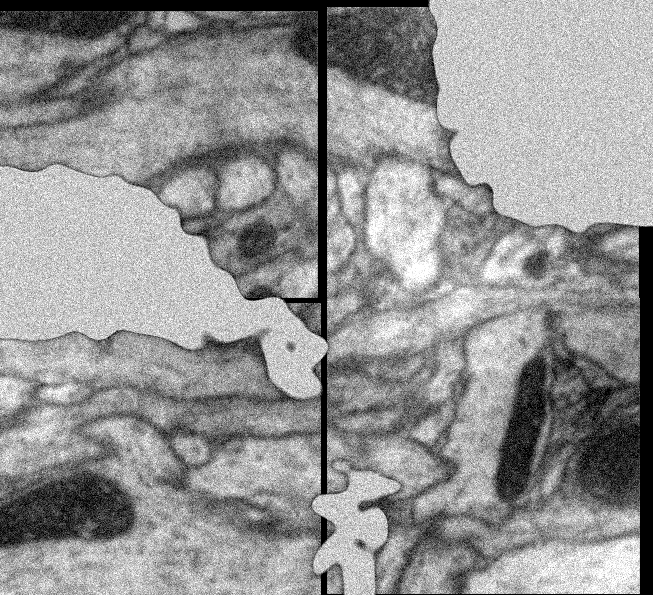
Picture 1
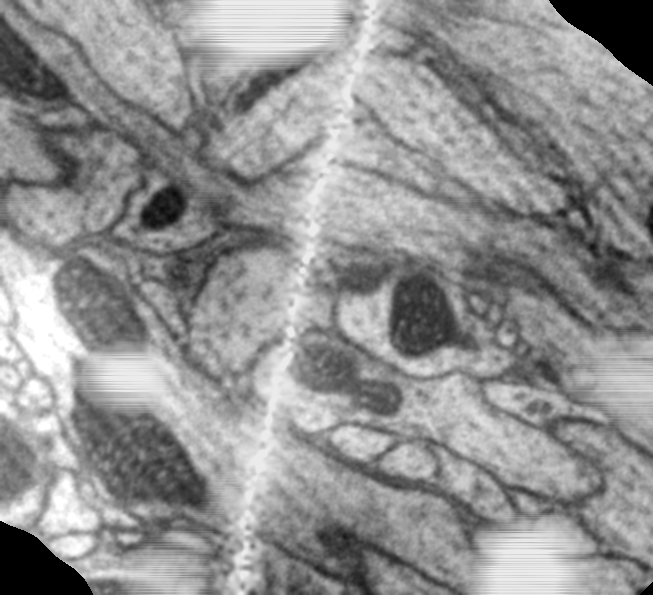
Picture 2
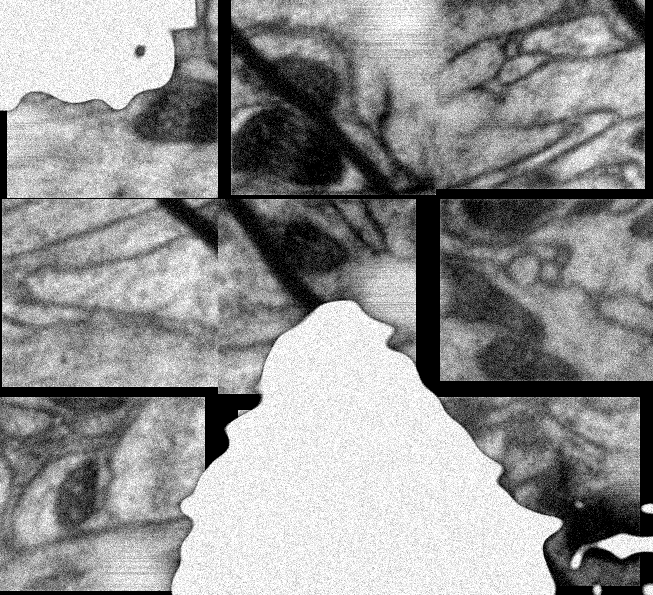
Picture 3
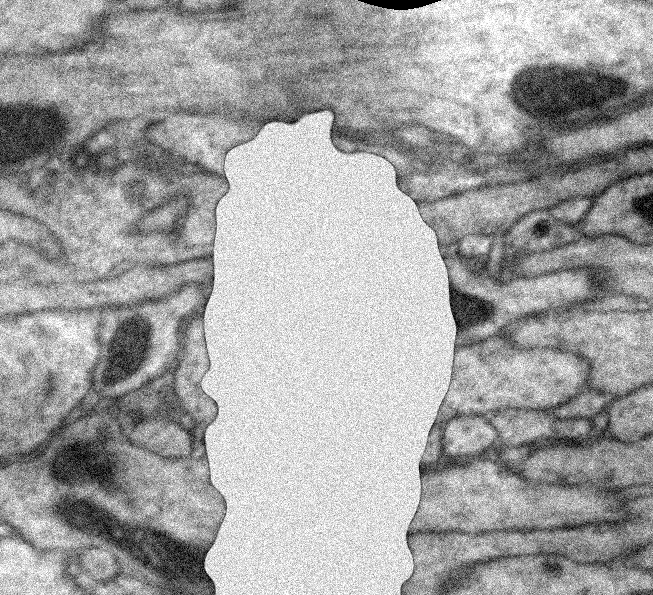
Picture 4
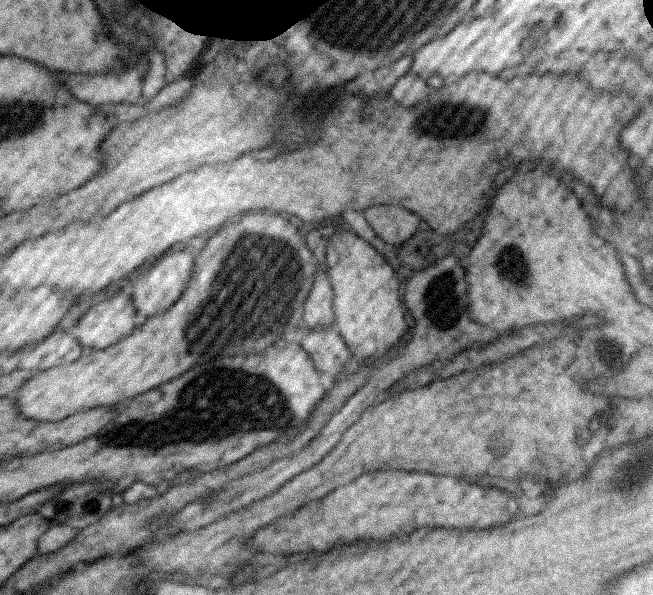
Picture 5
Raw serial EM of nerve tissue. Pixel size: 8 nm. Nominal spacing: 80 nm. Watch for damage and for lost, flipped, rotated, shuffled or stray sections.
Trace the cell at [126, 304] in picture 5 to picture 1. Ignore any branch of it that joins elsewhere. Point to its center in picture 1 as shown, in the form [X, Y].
[193, 196]

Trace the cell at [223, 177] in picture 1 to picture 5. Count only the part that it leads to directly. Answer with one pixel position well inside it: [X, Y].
[158, 288]

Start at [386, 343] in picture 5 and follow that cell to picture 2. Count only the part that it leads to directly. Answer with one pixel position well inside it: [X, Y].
[238, 308]

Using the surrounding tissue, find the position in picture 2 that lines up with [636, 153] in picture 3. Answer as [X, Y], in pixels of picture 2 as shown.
[499, 339]

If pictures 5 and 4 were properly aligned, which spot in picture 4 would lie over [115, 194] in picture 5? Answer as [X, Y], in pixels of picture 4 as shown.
[429, 539]

